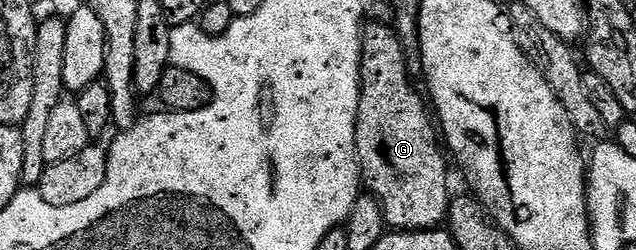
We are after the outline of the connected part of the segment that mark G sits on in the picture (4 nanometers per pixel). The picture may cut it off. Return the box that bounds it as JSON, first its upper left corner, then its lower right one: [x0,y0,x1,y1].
[356,25,450,233]

